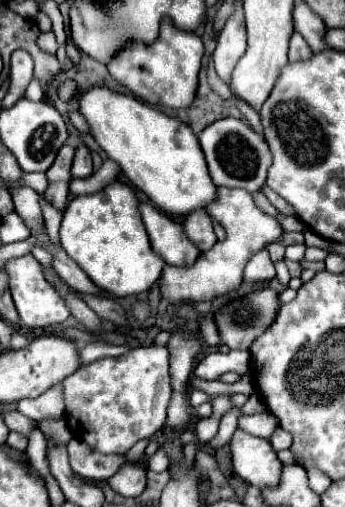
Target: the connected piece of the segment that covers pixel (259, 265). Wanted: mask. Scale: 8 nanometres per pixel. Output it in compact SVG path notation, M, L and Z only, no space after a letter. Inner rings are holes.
M266 248L260 250L258 254L254 254L244 268L244 280L248 280L248 282L250 280L270 280L274 276L276 276L274 264L272 264Z

